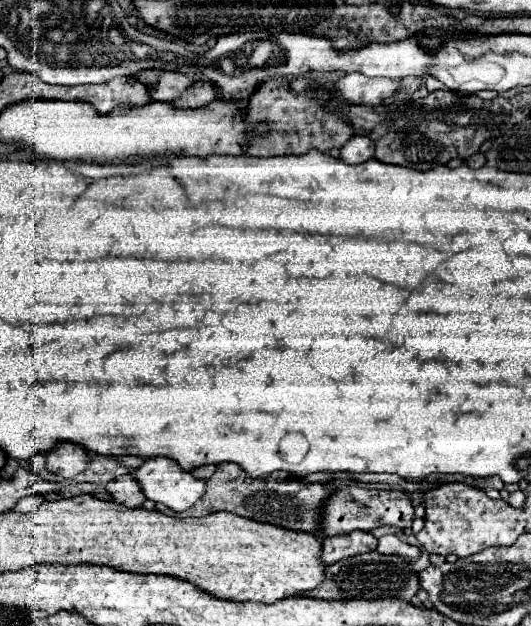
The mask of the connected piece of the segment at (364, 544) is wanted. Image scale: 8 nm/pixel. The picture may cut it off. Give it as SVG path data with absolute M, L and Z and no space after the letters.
M348 533L322 539L322 563L330 565L334 561L368 553L376 549L376 537L372 533Z

